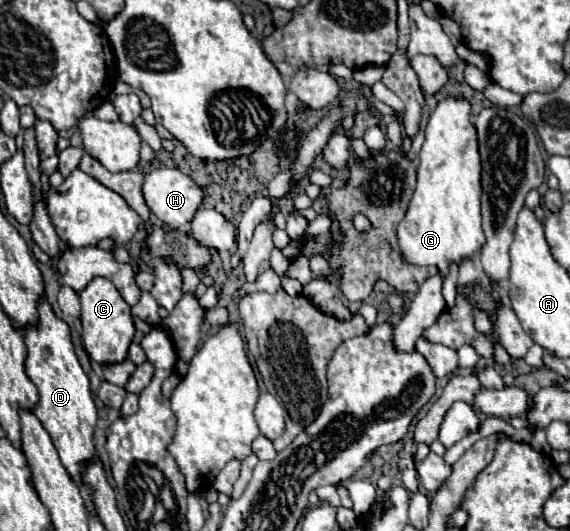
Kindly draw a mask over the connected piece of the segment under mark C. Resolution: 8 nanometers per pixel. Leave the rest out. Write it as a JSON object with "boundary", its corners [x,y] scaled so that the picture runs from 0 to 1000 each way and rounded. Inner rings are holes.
{"boundary":[[[163,522],[160,533],[139,552],[142,563],[142,616],[146,650],[160,676],[170,684],[209,684],[223,672],[237,616],[230,597],[230,578],[219,571],[205,540],[184,522]]]}

